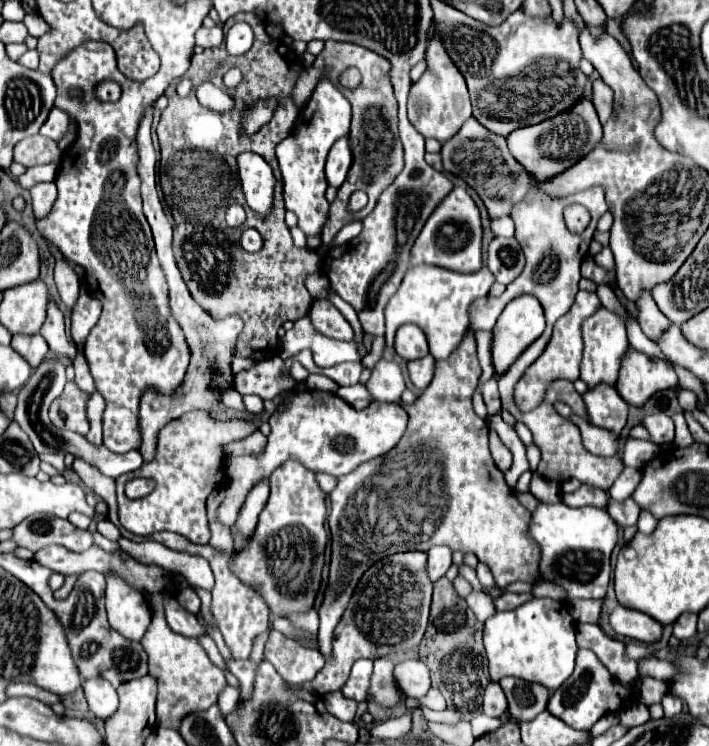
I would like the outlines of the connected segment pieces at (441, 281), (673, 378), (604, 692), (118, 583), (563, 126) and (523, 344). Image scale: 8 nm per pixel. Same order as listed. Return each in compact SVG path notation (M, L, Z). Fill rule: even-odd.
M434 265L410 267L410 271L406 271L402 279L402 285L392 295L392 299L388 301L384 309L386 343L388 343L388 337L390 337L390 343L394 343L394 333L400 325L414 323L424 331L434 359L446 359L458 347L464 331L468 329L468 305L474 299L488 295L492 283L494 283L494 275L490 275L486 265L480 271L470 275L448 271Z
M630 345L616 379L616 389L624 397L624 401L640 407L656 391L668 387L678 387L676 371L665 361L651 359Z
M580 649L576 655L574 673L570 675L570 679L566 679L566 683L562 683L560 689L556 689L550 695L548 711L574 729L590 729L600 717L604 717L606 713L620 711L622 707L628 707L628 703L630 703L630 693L628 695L622 693L622 685L614 681L614 677L602 665L602 661L592 651Z
M110 575L106 579L105 599L112 629L130 641L140 641L150 623L150 609L144 609L144 597L122 579Z
M582 97L570 111L562 111L558 117L546 119L538 125L530 125L530 127L522 127L512 131L512 135L508 135L508 149L510 153L538 179L548 179L556 173L560 173L562 169L574 165L580 157L588 155L596 141L600 141L602 137L602 125L598 121L596 109L592 105L590 99Z
M520 295L512 299L492 329L494 333L492 363L494 363L496 375L504 375L504 371L508 371L508 367L526 351L526 347L542 335L542 331L544 331L544 313L542 313L542 305L538 303L538 299L534 299L532 295Z

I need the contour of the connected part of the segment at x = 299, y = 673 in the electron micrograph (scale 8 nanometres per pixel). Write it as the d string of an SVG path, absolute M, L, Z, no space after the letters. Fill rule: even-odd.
M270 633L264 659L274 665L278 675L288 683L306 683L324 667L324 657L316 649L298 645L282 633Z

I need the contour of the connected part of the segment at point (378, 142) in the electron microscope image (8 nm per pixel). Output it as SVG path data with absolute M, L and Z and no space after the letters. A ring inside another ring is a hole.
M326 41L326 49L316 57L316 61L310 67L302 69L302 73L298 75L296 87L294 87L296 91L290 93L290 99L294 101L294 105L298 109L302 109L310 101L310 95L312 95L314 87L318 85L320 77L326 75L330 81L336 81L336 77L346 67L352 67L352 65L358 67L362 73L362 83L358 89L354 89L354 91L344 89L344 97L352 105L352 125L350 125L350 137L348 137L350 149L352 149L352 167L348 171L344 185L338 189L334 203L330 205L330 215L328 215L328 221L326 221L322 237L320 237L324 247L332 245L336 233L346 223L364 219L374 209L380 193L390 185L390 181L394 181L398 177L398 173L404 167L404 155L402 155L402 143L398 137L398 119L396 119L398 105L396 105L392 85L388 79L390 63L384 57L380 57L380 55L360 47L360 45L354 45L354 43ZM354 191L364 191L368 195L368 205L364 209L360 209L358 213L348 211L348 199Z

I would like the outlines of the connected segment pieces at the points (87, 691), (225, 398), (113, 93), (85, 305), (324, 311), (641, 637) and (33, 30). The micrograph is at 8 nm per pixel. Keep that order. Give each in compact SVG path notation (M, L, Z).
M92 677L92 679L84 679L82 687L88 707L98 719L108 719L110 715L114 715L114 711L118 709L118 695L108 681L100 677Z
M232 389L232 391L222 391L220 401L222 401L224 405L228 405L228 407L240 411L240 413L246 413L246 407L244 407L244 403L242 403L242 397L240 397L234 389Z
M104 81L102 85L98 85L98 97L102 101L118 101L120 99L120 85L112 83L112 81Z
M80 293L78 303L74 303L72 309L72 339L78 345L78 349L84 347L90 329L100 317L100 311L102 311L102 303L98 299L94 299L88 293Z
M314 301L310 309L310 321L312 327L318 329L324 337L330 339L340 339L340 341L350 341L354 339L354 331L350 323L344 319L344 315L328 301Z
M616 607L614 613L610 615L610 625L614 627L614 631L622 637L632 637L644 643L654 643L662 637L664 627L654 621L652 617L634 611L634 609L626 609L626 607Z
M38 13L26 15L26 17L24 17L24 25L28 27L28 33L30 33L32 37L42 37L44 33L50 31L50 25L48 25Z

